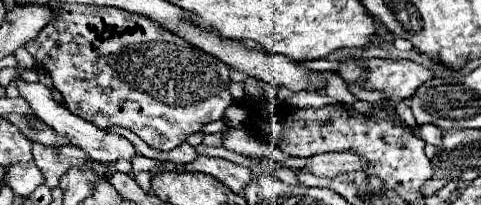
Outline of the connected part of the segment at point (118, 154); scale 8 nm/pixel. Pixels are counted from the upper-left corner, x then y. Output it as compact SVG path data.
M18 77L18 79L16 79L16 87L18 87L20 95L22 95L22 97L28 101L28 105L32 107L34 115L38 115L46 125L50 125L52 129L56 129L60 135L70 137L72 145L82 147L94 161L110 165L110 163L116 163L118 159L132 161L132 159L136 157L136 149L134 149L134 145L132 145L126 137L116 135L116 133L110 135L108 131L100 131L98 127L92 127L90 121L84 121L84 119L80 119L78 115L70 113L64 105L60 105L60 103L54 101L52 91L50 91L46 85L42 85L42 83L26 83L26 81L22 81L22 79Z

